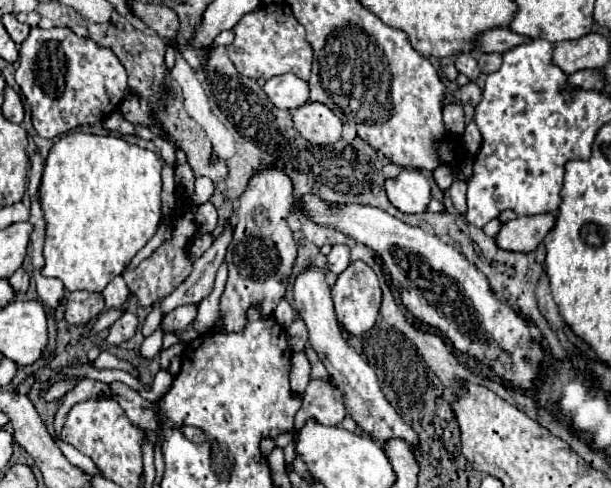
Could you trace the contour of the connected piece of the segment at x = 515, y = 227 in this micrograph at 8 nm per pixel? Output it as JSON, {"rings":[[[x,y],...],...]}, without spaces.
{"rings":[[[527,215],[517,217],[513,221],[503,223],[497,239],[497,245],[509,251],[529,253],[535,251],[537,245],[545,239],[545,235],[553,229],[555,215]]]}

